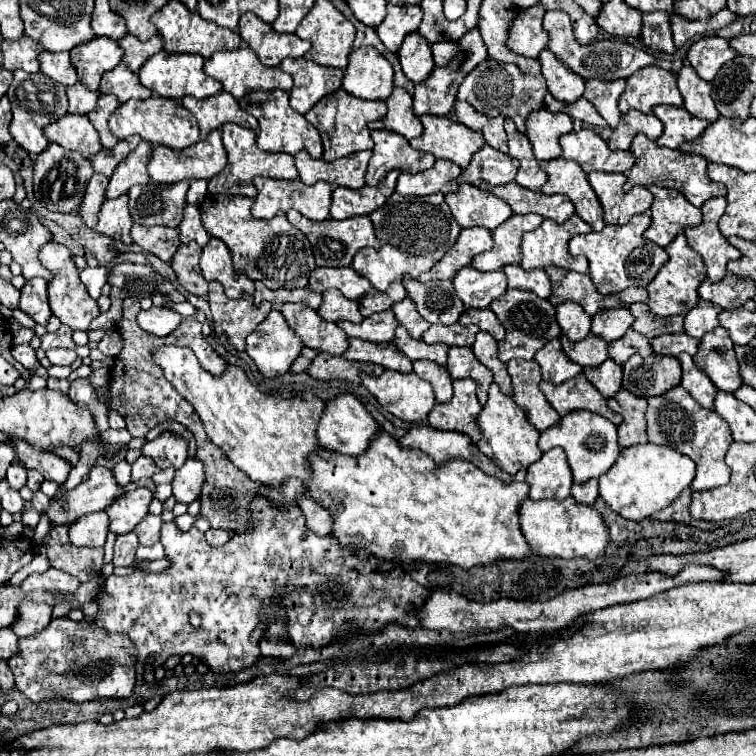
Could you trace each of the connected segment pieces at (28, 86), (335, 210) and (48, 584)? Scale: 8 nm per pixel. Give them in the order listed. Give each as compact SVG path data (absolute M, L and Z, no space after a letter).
M15 71L13 73L13 83L7 91L7 97L11 101L11 111L13 111L13 121L9 125L9 131L13 139L23 147L31 157L39 155L45 151L49 141L43 135L43 127L53 123L55 119L63 117L67 113L67 95L65 87L59 85L57 81L49 79L45 73L25 73L25 71Z
M399 171L387 173L387 177L375 185L375 187L361 187L361 189L345 189L337 187L333 191L333 201L331 201L331 219L349 219L355 215L369 215L377 207L381 207L395 191Z
M47 569L45 573L33 573L29 575L21 589L23 591L37 591L37 589L45 589L45 591L67 591L67 593L75 593L79 587L79 581L73 575L61 573L59 569Z

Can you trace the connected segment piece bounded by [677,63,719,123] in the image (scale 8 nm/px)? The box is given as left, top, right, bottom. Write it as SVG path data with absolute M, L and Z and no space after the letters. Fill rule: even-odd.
M687 63L677 71L677 87L683 95L683 105L691 115L707 119L709 123L719 117L711 99L711 83L701 79Z

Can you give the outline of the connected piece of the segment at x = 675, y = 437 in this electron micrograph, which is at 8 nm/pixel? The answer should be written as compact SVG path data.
M679 385L669 389L665 395L649 397L647 399L647 439L649 443L655 445L665 445L671 447L679 453L685 453L691 457L697 465L697 475L691 483L695 491L705 491L713 487L721 487L729 481L729 467L723 463L723 457L733 443L731 431L727 423L713 411L713 409L703 409L685 389Z

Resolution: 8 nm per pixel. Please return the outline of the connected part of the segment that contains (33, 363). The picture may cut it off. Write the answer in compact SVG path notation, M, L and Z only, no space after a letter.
M15 345L11 349L11 355L15 357L15 361L19 361L29 371L33 371L37 367L37 357L35 357L35 351L31 349L31 345Z

